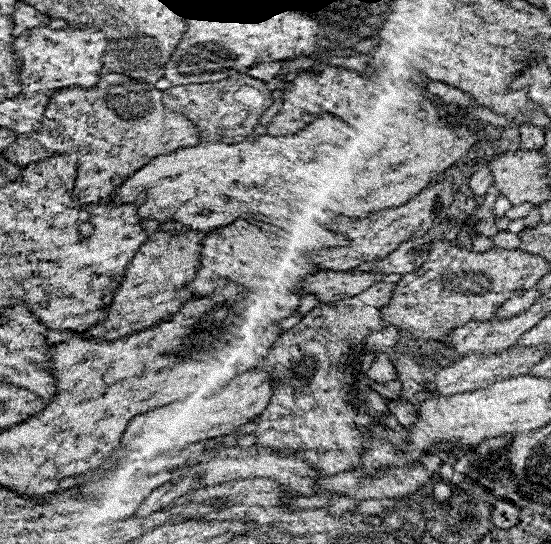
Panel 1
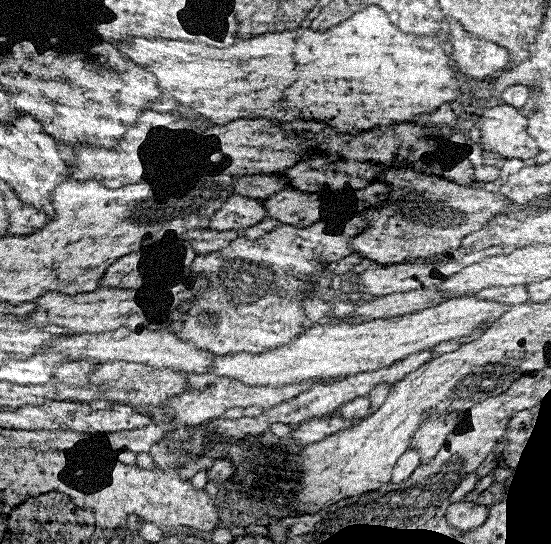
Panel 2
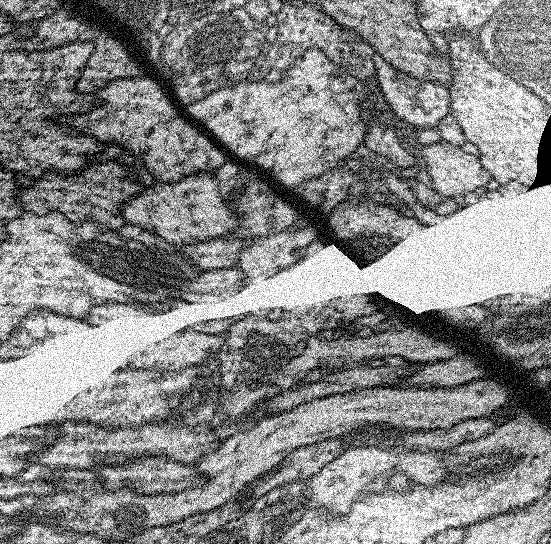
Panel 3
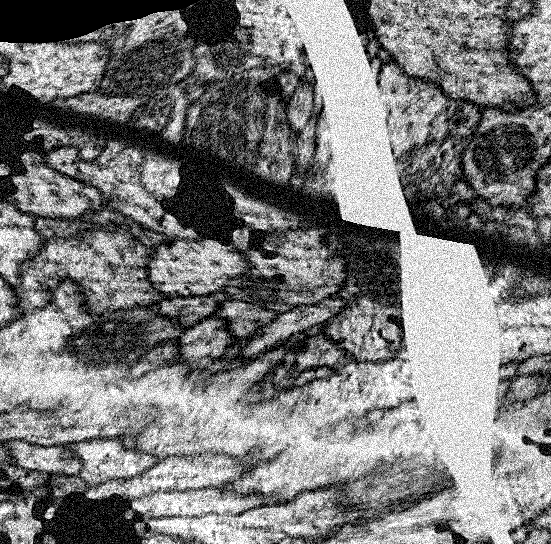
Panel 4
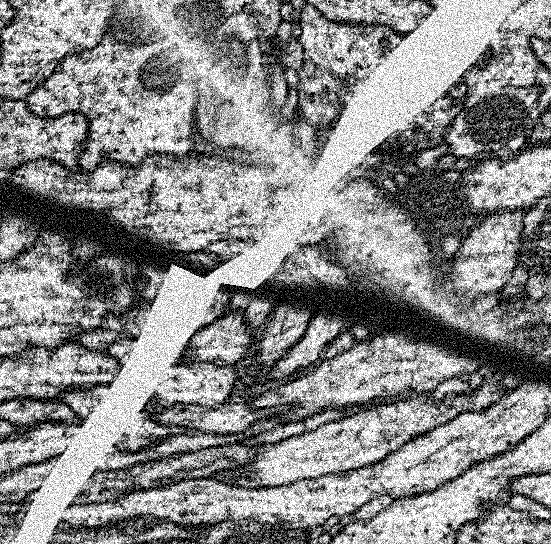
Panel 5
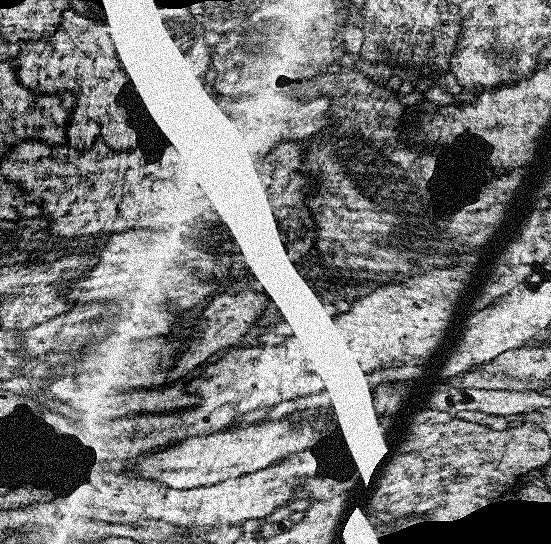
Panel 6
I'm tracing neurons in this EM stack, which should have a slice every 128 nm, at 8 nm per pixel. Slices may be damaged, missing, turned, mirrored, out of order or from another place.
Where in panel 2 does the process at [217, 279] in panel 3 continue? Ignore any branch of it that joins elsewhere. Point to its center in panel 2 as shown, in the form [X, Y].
[239, 211]

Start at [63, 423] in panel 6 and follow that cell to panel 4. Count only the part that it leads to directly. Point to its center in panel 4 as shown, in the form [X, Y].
[103, 461]

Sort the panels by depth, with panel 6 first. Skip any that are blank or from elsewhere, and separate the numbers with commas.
6, 5, 4, 3, 2, 1

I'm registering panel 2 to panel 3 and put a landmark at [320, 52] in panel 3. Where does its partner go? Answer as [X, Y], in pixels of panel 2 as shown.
[384, 12]

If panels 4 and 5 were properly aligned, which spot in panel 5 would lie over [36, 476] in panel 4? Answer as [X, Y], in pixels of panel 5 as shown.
[53, 435]

